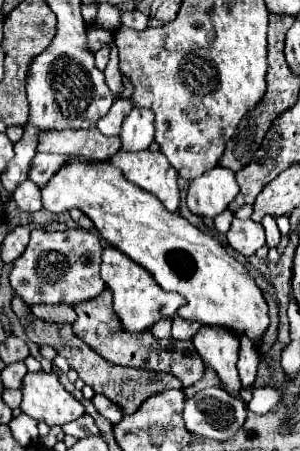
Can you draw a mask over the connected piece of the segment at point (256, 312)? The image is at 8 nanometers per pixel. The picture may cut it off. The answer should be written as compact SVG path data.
M69 155L67 161L61 165L61 169L47 181L47 185L41 187L41 197L43 197L43 207L53 213L69 211L73 207L83 211L95 223L95 229L99 231L99 235L109 245L117 247L119 251L129 255L135 263L145 267L163 291L181 293L185 303L177 309L179 317L187 321L199 321L201 325L225 327L235 335L247 335L255 343L255 347L261 345L261 339L269 327L267 301L263 297L263 291L257 287L255 279L251 277L249 269L243 263L239 263L233 255L229 255L217 239L199 231L179 213L167 211L155 195L127 181L121 169L105 161L93 163L81 155Z

